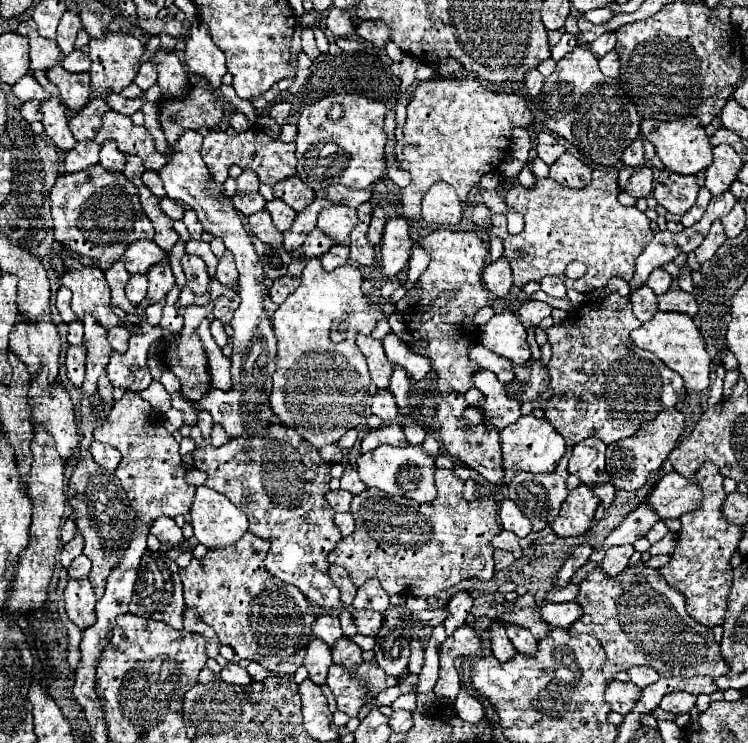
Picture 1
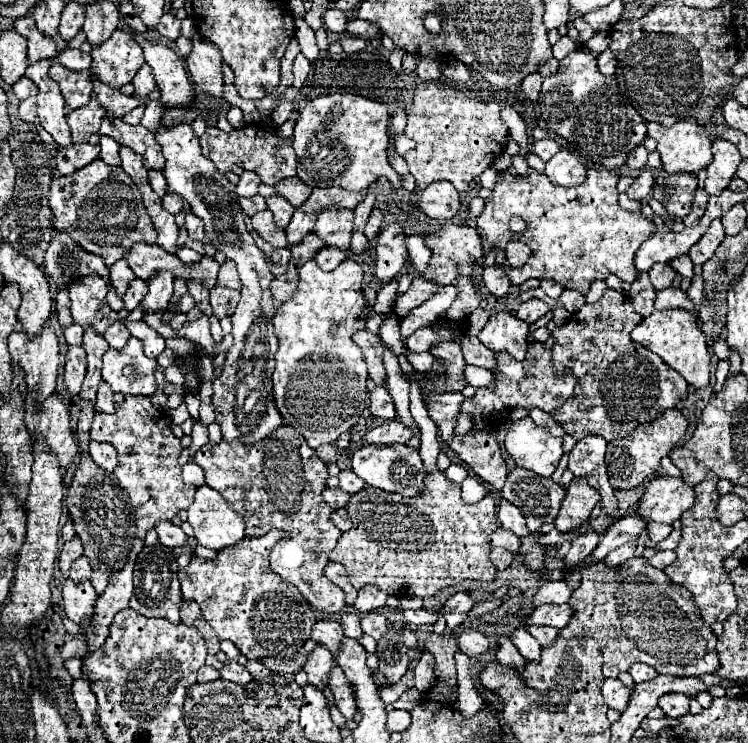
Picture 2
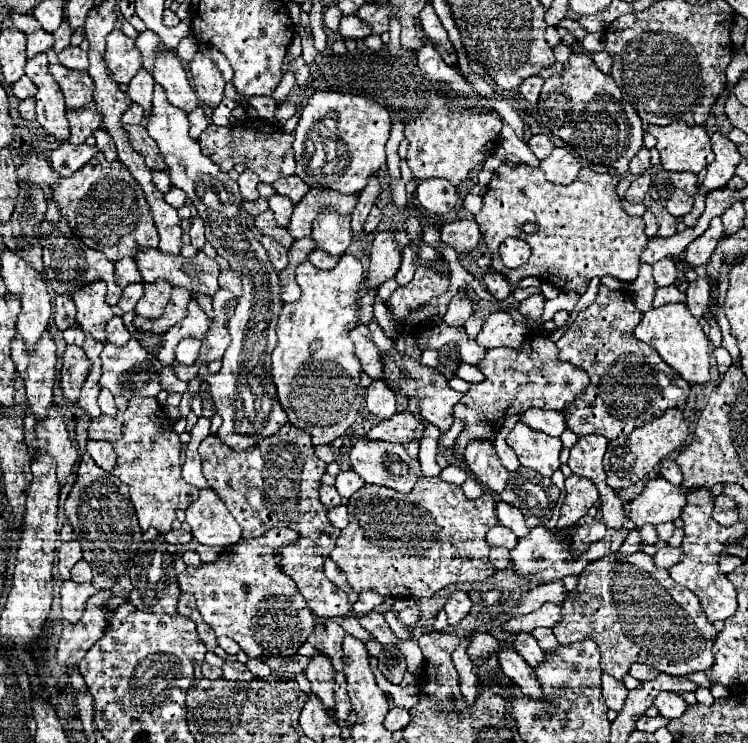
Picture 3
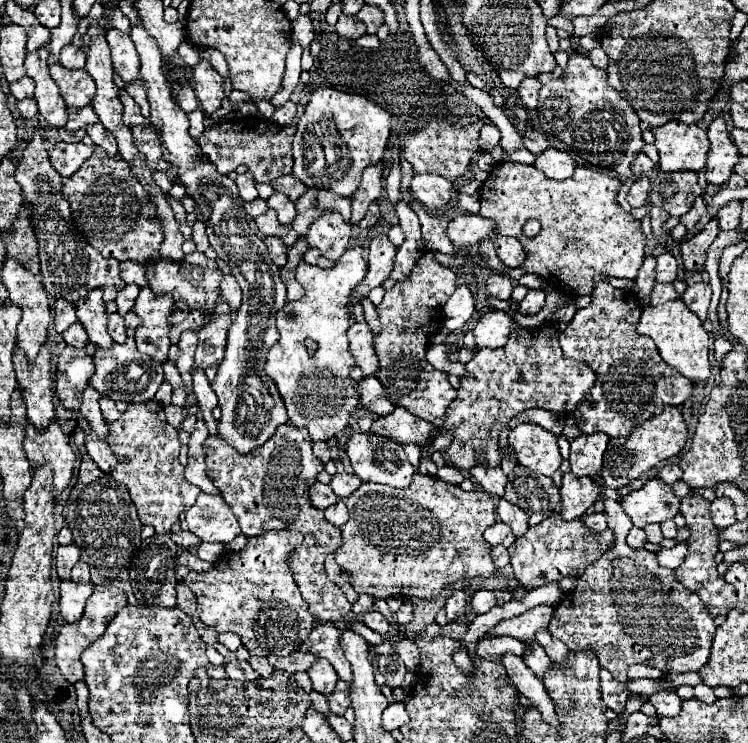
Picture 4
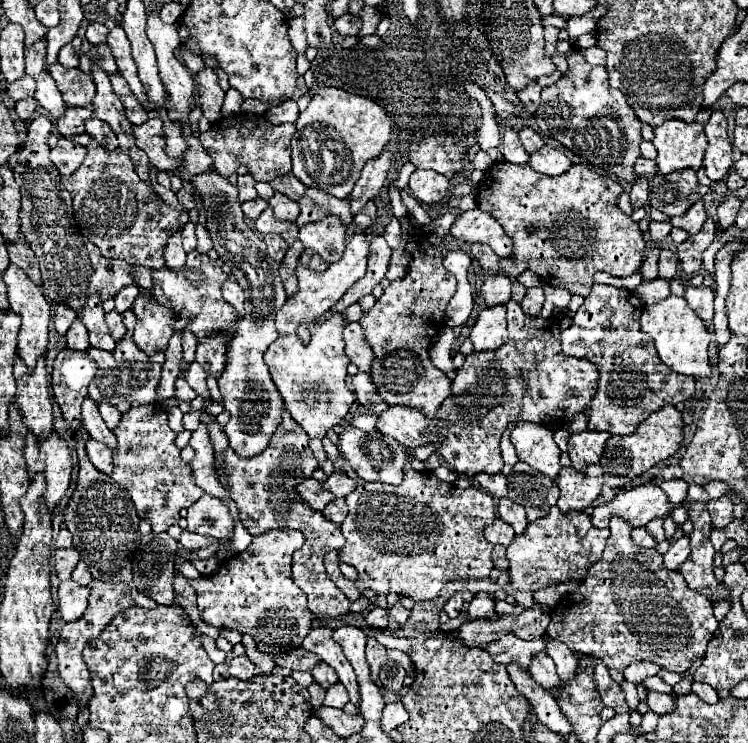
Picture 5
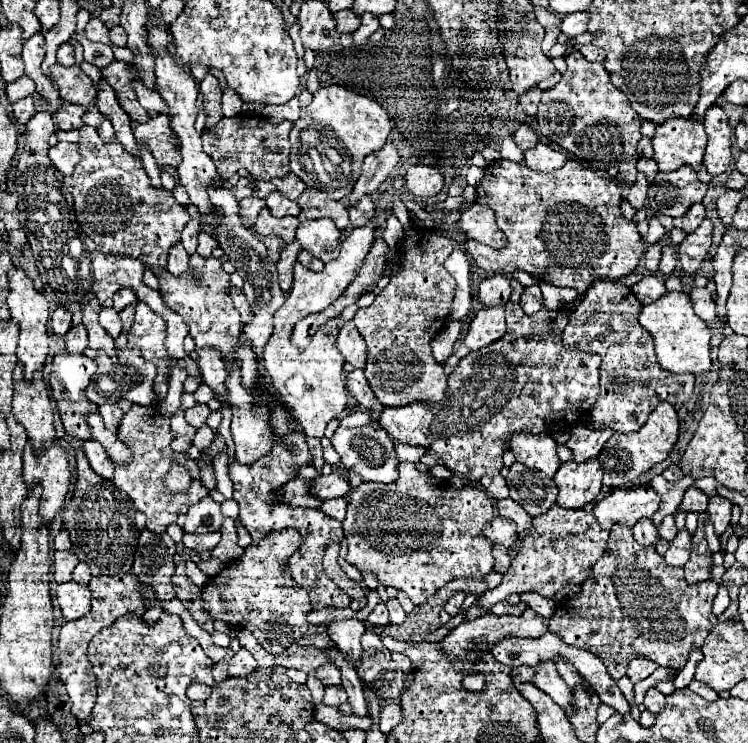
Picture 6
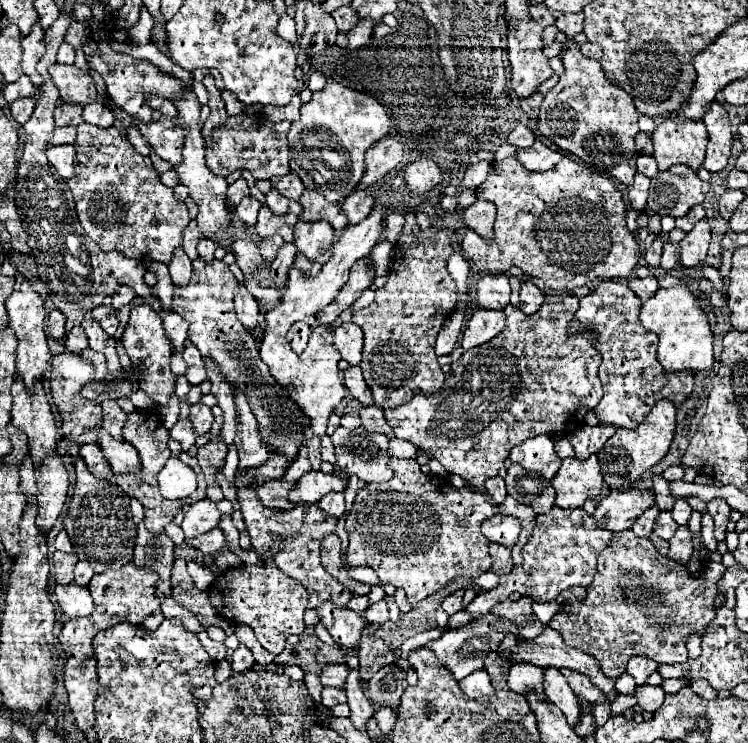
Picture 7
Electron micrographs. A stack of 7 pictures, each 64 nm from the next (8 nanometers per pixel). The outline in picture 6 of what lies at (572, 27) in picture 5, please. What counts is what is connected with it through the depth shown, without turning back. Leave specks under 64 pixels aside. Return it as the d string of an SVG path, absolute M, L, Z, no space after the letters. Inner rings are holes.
M574 12L574 14L568 14L568 16L562 18L560 30L562 30L568 38L574 38L574 36L586 32L586 20L588 20L588 14L586 14L586 12Z

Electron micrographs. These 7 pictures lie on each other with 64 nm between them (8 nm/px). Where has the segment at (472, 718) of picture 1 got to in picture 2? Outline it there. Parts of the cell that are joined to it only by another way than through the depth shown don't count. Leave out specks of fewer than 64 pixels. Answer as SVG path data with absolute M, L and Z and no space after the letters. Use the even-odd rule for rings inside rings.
M458 650L454 654L454 660L456 660L456 670L458 670L458 704L460 704L460 710L464 716L474 716L482 708L484 700L472 682L470 658Z

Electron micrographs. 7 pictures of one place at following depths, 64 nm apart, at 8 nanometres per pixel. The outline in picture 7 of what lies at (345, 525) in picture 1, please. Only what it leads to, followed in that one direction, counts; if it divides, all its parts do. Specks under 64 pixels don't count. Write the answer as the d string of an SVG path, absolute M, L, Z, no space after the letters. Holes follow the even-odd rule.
M332 492L332 494L328 494L328 496L322 496L322 500L318 502L318 506L320 506L326 514L338 518L338 516L344 512L344 492Z

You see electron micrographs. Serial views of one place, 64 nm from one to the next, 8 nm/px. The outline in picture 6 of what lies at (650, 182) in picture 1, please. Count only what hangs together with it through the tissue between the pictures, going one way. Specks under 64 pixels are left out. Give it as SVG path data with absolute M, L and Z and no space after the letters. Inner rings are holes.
M640 172L640 174L638 174L638 178L636 178L636 182L630 186L626 200L628 200L628 202L636 208L636 210L640 210L640 208L644 208L644 202L646 202L646 194L648 194L648 189L648 180L646 176Z

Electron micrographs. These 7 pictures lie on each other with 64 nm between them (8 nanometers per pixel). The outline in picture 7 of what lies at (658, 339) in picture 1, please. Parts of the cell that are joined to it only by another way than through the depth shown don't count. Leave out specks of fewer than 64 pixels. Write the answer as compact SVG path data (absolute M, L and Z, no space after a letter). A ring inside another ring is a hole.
M684 284L660 288L652 300L646 300L640 310L640 322L646 330L658 334L658 360L666 370L704 370L714 364L708 314L700 308L698 296L694 296Z

